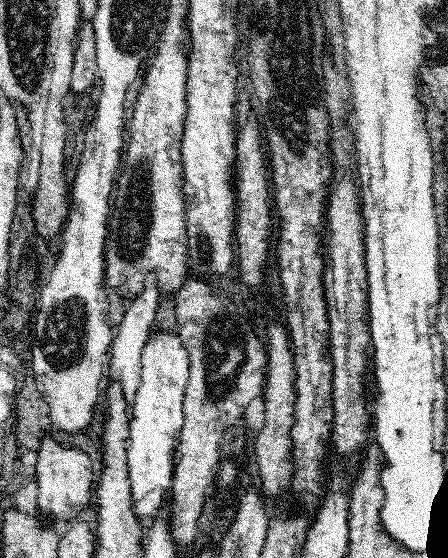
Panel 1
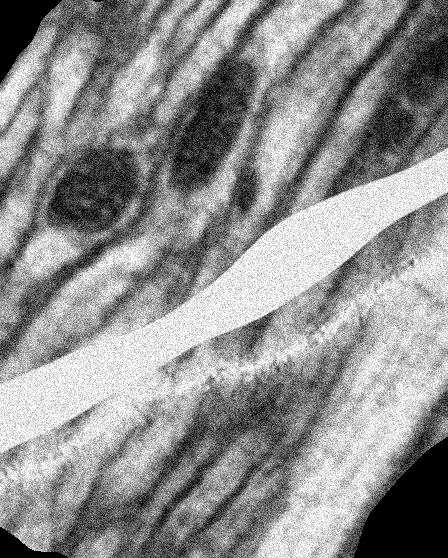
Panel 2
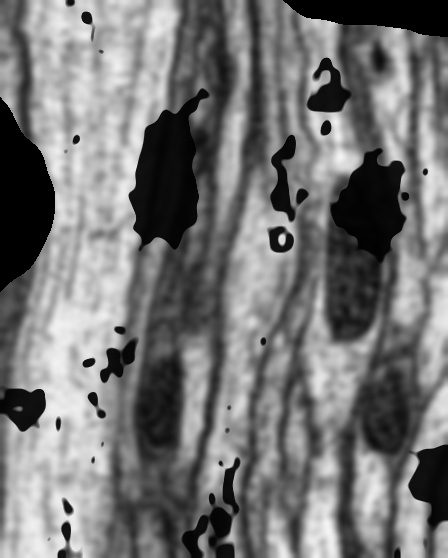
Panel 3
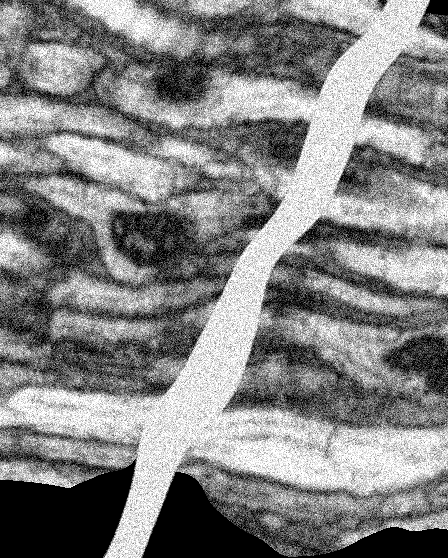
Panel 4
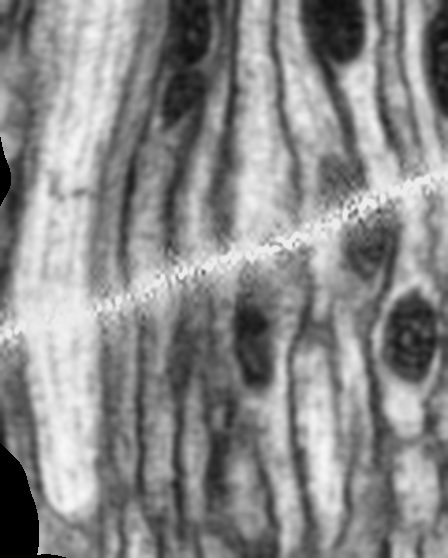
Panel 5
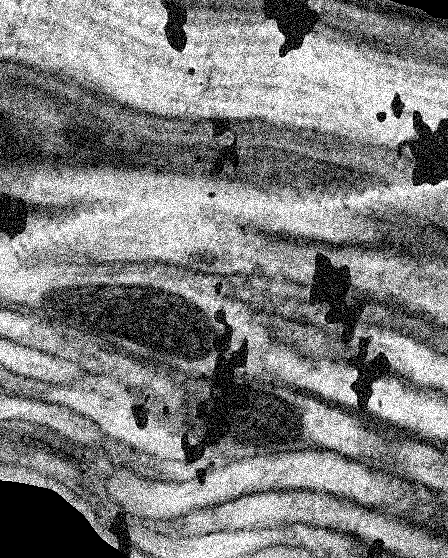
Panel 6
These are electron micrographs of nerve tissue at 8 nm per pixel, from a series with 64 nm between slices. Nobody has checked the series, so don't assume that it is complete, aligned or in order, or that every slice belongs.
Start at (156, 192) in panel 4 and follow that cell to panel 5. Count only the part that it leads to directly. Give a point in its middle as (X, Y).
(317, 427)

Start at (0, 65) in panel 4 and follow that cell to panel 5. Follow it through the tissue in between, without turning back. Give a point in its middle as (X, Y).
(403, 557)

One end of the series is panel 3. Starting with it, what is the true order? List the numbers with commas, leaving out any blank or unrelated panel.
3, 6, 2, 5, 1, 4

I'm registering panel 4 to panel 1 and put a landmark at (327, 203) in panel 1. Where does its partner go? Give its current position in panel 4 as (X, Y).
(339, 371)

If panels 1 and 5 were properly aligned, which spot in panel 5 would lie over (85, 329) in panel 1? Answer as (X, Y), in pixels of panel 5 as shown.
(394, 328)

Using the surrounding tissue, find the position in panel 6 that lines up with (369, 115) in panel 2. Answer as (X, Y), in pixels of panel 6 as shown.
(85, 177)

